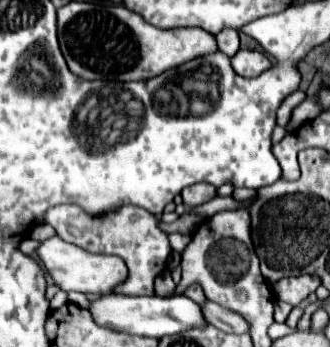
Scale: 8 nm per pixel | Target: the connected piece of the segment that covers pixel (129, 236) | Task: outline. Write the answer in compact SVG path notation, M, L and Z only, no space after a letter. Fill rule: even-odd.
M59 204L47 210L45 222L51 224L65 242L71 242L93 254L117 254L125 260L125 264L129 264L127 280L115 286L113 294L117 292L125 296L151 296L155 278L167 268L167 260L171 254L171 244L167 238L169 234L159 228L159 220L145 208L125 204L105 214L91 216L77 204Z

